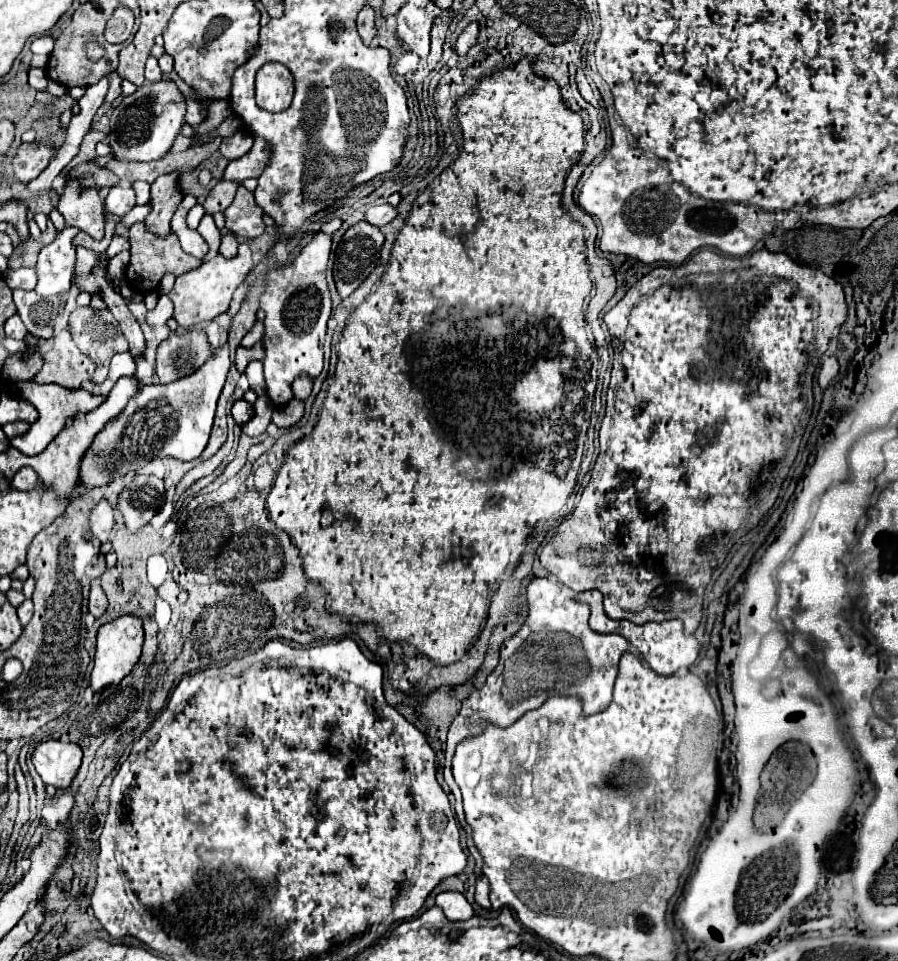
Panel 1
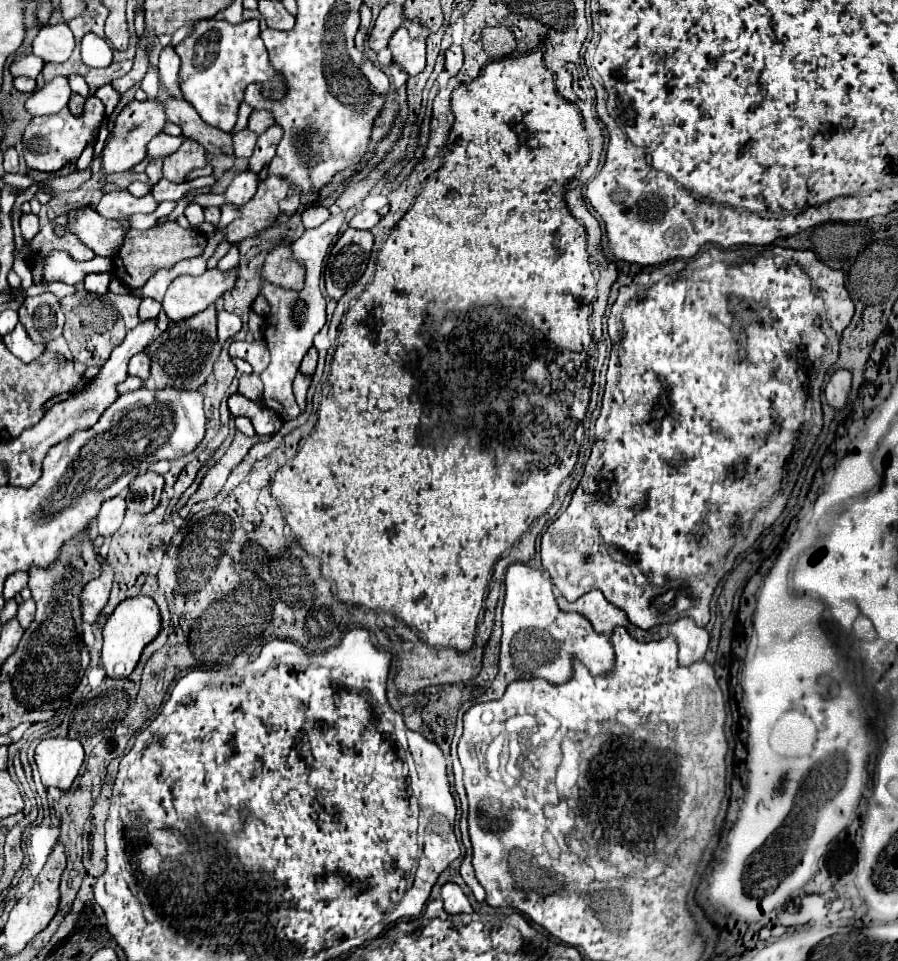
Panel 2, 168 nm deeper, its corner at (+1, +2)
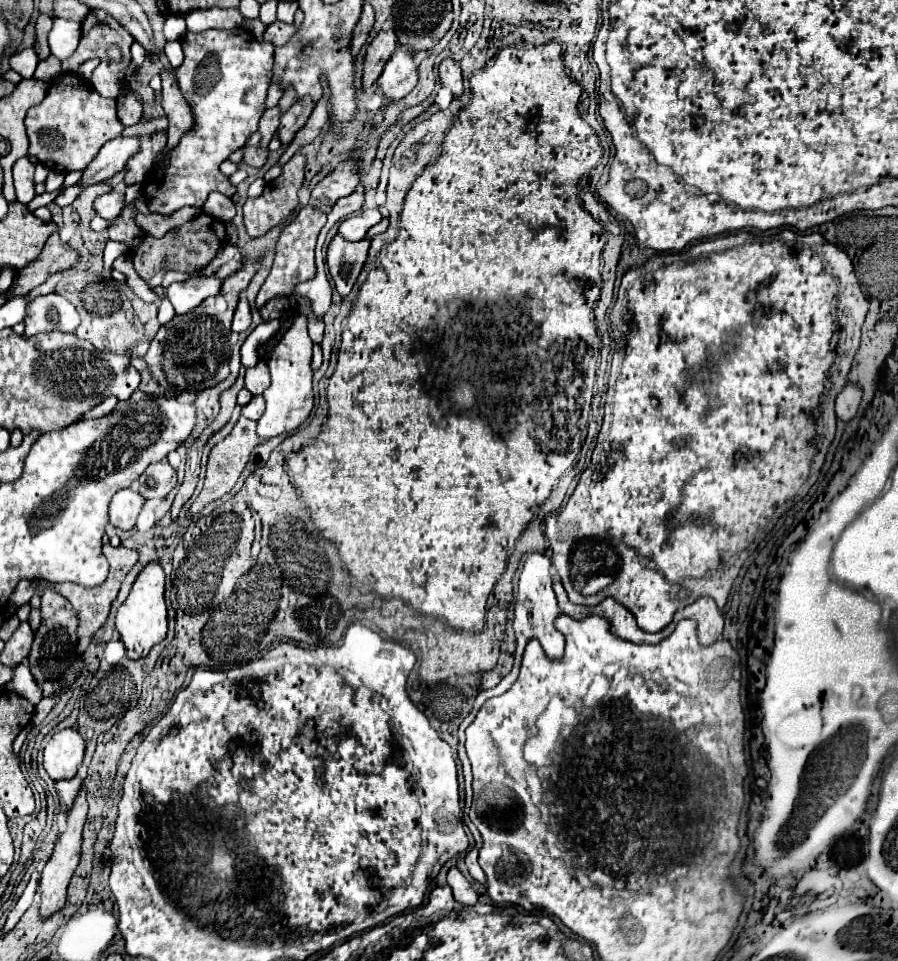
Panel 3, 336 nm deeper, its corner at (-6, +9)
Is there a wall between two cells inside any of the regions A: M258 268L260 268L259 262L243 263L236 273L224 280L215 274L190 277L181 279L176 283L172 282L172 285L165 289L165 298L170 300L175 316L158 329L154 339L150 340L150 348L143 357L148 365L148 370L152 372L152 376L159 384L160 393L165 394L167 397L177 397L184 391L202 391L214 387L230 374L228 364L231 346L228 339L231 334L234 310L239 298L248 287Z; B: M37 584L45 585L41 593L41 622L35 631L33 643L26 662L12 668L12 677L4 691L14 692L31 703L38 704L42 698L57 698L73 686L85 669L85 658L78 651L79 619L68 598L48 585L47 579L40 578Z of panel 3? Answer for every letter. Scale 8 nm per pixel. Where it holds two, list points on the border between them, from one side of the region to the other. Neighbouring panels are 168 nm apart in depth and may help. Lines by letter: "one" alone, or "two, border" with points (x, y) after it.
A: two, border (223, 280), (216, 294), (208, 296), (188, 312), (175, 314)
B: two, border (26, 662), (33, 676), (33, 681), (40, 689), (43, 697)

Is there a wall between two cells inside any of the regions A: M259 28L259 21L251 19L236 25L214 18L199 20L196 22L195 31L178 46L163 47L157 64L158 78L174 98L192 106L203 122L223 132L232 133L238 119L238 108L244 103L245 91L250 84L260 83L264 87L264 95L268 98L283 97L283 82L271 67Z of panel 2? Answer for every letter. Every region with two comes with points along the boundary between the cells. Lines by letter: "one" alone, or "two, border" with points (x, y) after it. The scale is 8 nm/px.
A: two, border (174, 47), (173, 49), (179, 59), (177, 85), (183, 100)

